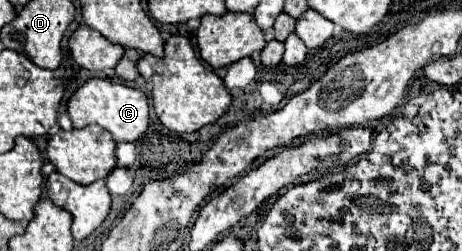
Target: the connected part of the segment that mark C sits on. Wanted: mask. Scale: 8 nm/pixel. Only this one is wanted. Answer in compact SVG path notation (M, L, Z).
M93 78L83 84L67 104L69 118L73 120L75 128L85 128L89 124L99 124L111 132L117 142L137 142L149 128L149 102L147 94L135 90L131 86Z

